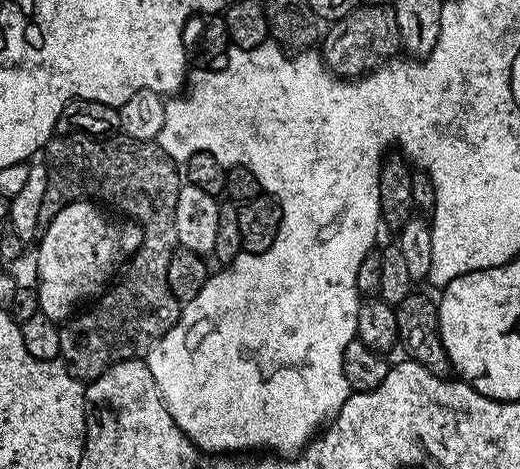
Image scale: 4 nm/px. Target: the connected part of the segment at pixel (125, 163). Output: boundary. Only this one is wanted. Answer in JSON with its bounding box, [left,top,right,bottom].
[42,135,182,383]

